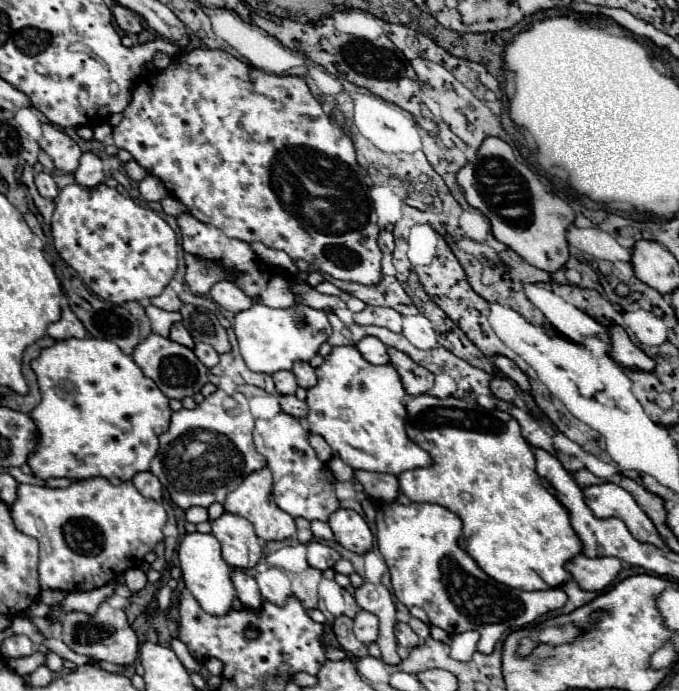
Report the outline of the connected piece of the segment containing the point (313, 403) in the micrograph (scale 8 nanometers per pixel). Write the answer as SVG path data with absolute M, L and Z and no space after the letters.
M335 346L329 356L325 356L325 362L317 368L317 386L307 390L307 404L309 404L309 414L305 416L307 430L313 434L321 434L331 450L351 468L359 470L371 470L371 472L387 472L393 476L399 476L405 470L421 468L421 466L431 466L433 460L431 456L419 448L415 442L409 440L405 432L405 420L407 420L407 408L405 408L405 398L407 392L403 388L401 376L395 370L393 364L383 364L375 366L367 362L357 346Z

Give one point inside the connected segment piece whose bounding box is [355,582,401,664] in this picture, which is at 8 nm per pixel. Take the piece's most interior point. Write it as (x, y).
(376, 598)

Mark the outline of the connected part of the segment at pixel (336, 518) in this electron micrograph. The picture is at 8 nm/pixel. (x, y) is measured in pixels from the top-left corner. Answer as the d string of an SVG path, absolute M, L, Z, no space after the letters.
M339 508L337 512L331 514L329 526L331 526L333 534L335 534L335 540L343 548L353 550L357 554L363 554L363 552L371 550L373 534L371 534L365 518L361 514L357 514L355 510Z

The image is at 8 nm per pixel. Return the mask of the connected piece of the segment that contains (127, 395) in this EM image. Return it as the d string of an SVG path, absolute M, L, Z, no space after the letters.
M67 338L45 348L39 358L31 362L37 374L41 404L31 412L33 422L41 430L41 442L37 444L37 454L29 458L29 466L37 478L71 478L89 480L95 476L107 478L111 484L121 484L131 480L133 474L149 470L151 460L159 450L159 436L169 430L171 414L169 398L161 394L151 378L125 354L115 342L99 338Z

